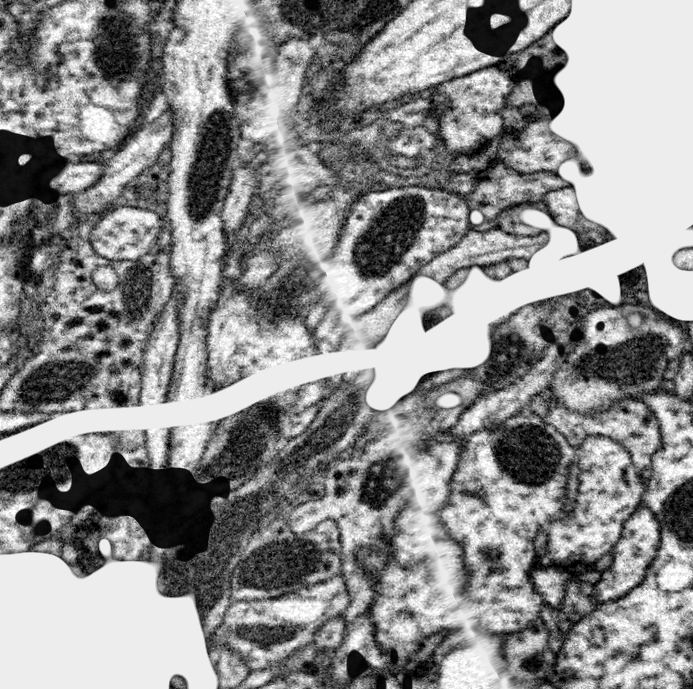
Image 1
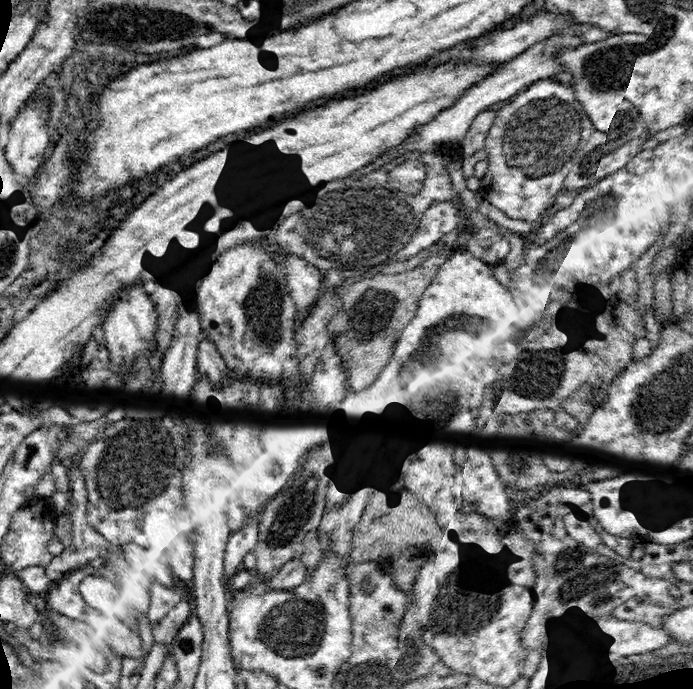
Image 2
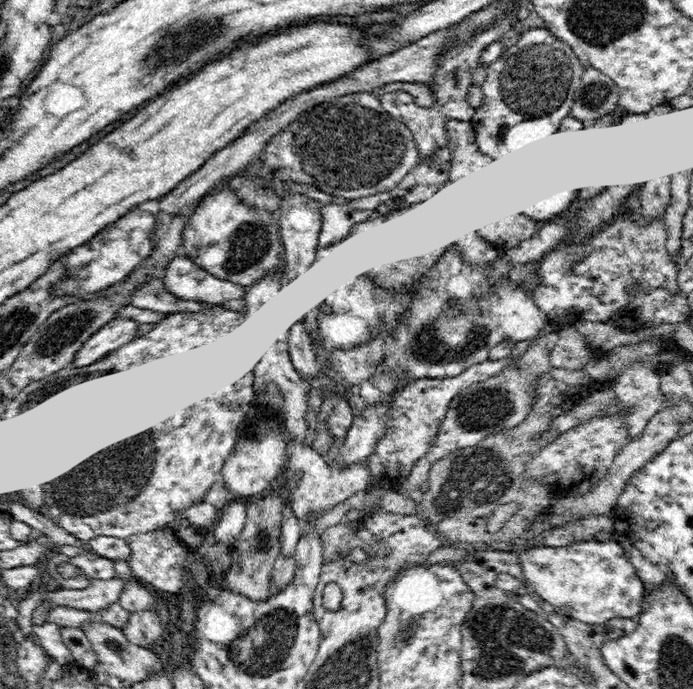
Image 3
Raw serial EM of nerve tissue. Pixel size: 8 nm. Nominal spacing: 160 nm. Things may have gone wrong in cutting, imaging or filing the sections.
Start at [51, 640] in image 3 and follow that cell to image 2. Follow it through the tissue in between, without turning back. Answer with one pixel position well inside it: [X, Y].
[109, 684]

